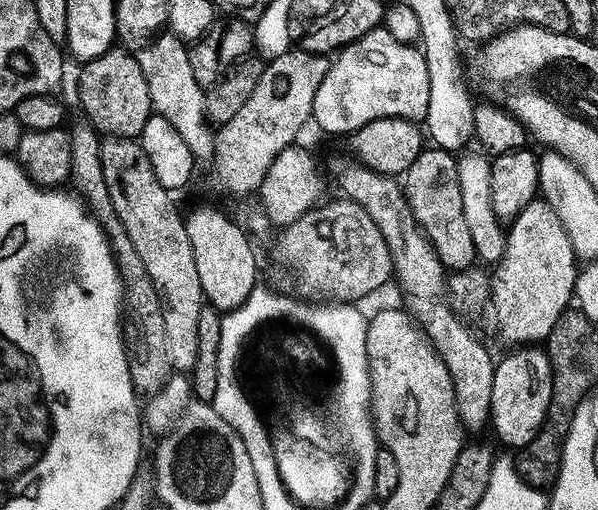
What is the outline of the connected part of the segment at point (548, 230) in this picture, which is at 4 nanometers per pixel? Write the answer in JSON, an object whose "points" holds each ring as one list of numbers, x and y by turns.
{"points":[[536,200,529,203,526,208,516,216,509,224,509,229,506,231,507,243,505,250,499,261,494,263,493,269,489,274,489,314,495,317,495,326,499,329,499,334,507,342,515,342,511,344,539,344,542,343,549,336,549,332,553,332,553,324,557,324,557,320,568,309,567,305,572,305,573,295,575,293,575,276,577,273,577,255,573,244,569,240,569,236,565,232,565,228,561,224,561,220,557,220,557,212,553,212,553,208,548,206,542,200]]}

